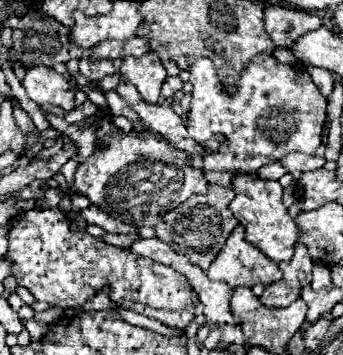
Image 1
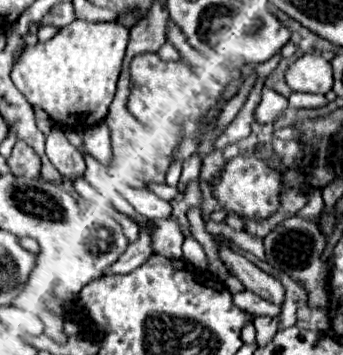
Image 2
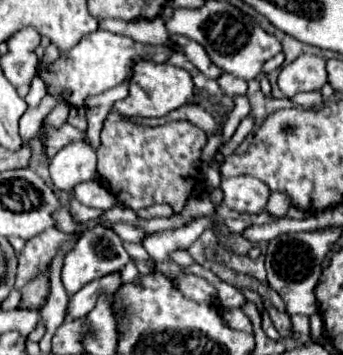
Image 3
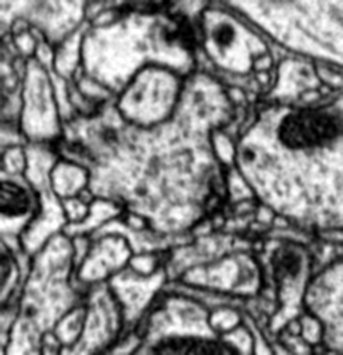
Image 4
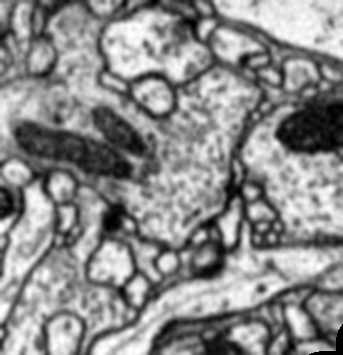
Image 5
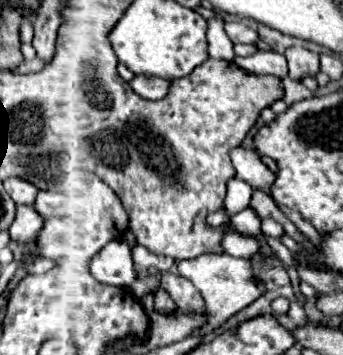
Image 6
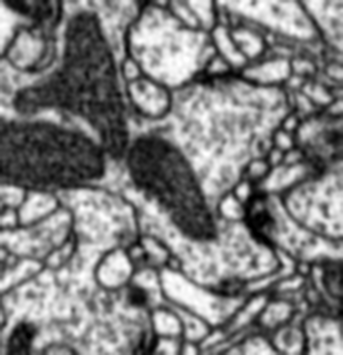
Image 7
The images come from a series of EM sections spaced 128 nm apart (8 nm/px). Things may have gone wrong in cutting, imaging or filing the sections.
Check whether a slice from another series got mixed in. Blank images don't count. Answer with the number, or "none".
1

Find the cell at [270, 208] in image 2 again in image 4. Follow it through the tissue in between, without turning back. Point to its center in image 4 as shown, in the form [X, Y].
[238, 189]

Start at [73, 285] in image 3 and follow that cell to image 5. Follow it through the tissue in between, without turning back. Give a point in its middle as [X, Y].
[113, 265]

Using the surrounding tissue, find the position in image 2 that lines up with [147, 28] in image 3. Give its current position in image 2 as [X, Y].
[144, 25]

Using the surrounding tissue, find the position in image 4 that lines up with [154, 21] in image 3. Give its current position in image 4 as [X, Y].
[150, 13]

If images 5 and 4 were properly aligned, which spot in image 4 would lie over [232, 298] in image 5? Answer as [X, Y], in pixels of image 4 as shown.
[235, 299]

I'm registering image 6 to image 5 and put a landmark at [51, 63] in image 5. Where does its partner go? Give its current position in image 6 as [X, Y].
[52, 71]

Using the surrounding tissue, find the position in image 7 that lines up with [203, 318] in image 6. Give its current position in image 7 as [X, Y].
[202, 325]

